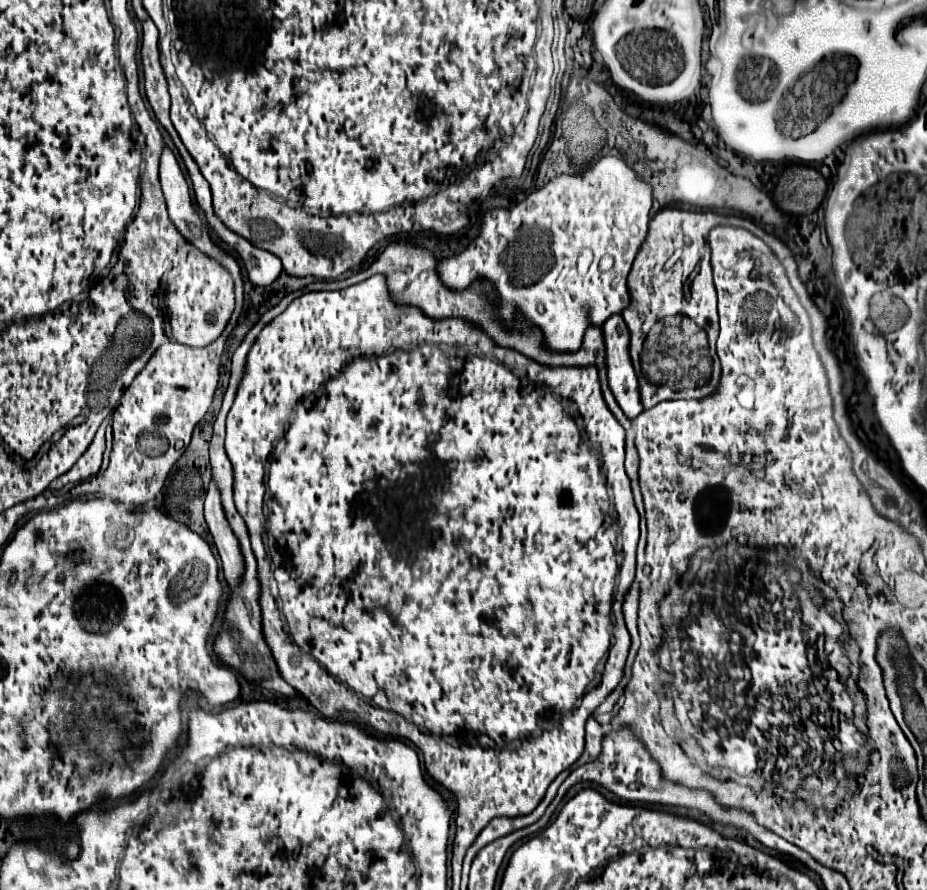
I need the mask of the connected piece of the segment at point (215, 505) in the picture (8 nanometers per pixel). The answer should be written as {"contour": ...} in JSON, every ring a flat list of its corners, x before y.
{"contour":[[210,482,210,488,206,492,204,514,206,514,206,522,208,522,210,534,214,538,214,544,218,548,220,560,222,560,224,576,226,576,228,584,232,586,232,590,236,590,240,586,240,578,242,578,242,554,238,550,238,540,234,538,234,534,226,522,226,516,222,514,220,494,218,494,218,488,214,486,214,482]]}

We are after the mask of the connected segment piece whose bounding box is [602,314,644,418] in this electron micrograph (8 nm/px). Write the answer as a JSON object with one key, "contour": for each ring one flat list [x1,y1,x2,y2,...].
{"contour":[[612,314,604,324,606,362,608,362,608,384,614,392,620,408,628,418,636,418,644,408,640,402,638,376,630,360,630,330,622,314]]}

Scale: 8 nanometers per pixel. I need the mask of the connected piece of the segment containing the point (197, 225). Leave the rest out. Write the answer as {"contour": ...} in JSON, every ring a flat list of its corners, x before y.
{"contour":[[166,148,162,152,162,162,160,162,160,182,162,182,162,190,164,190,164,196,166,196,166,204,168,204,168,214,170,214,170,220,178,226,178,230,182,232,182,236,188,240,188,242,194,242,204,254,210,254,214,258,220,258,220,262,230,270,230,274,234,276,234,282,236,284,244,284,244,278,242,278,242,268,238,264,238,260,224,252,216,242,212,242,212,236,210,236,210,226,204,222,204,218,198,214,198,210,194,208,194,202,190,198,190,190,188,190,188,184,186,184,186,178,180,170,180,164,176,160,176,156,172,154,170,148]]}

